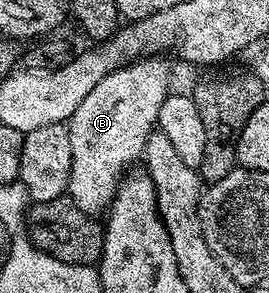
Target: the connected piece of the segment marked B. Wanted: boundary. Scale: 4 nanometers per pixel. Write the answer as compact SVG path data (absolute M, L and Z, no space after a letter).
M149 55L129 65L121 65L116 71L104 75L104 79L100 79L100 83L96 83L96 87L84 95L84 103L80 103L80 107L76 107L70 116L68 128L72 139L72 167L68 196L76 203L76 207L80 207L80 211L93 217L105 214L118 194L124 174L133 166L130 164L145 154L146 141L155 132L158 123L160 103L164 103L164 99L172 92L170 65L166 60L162 55Z

